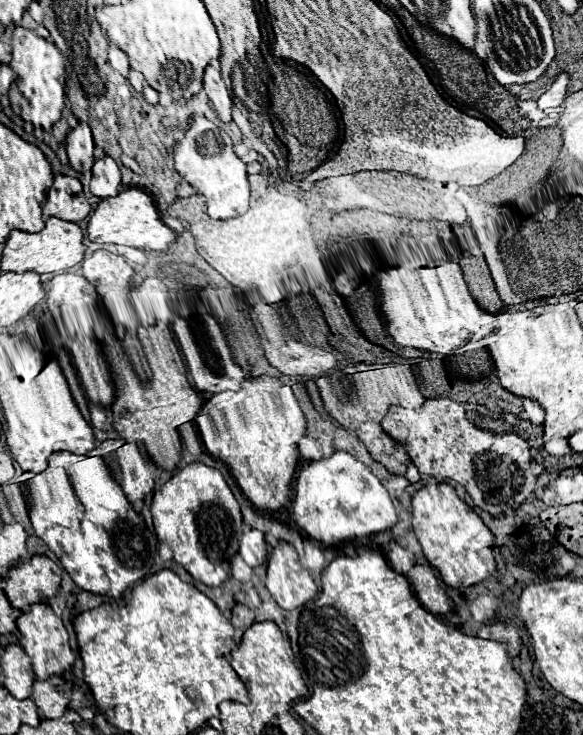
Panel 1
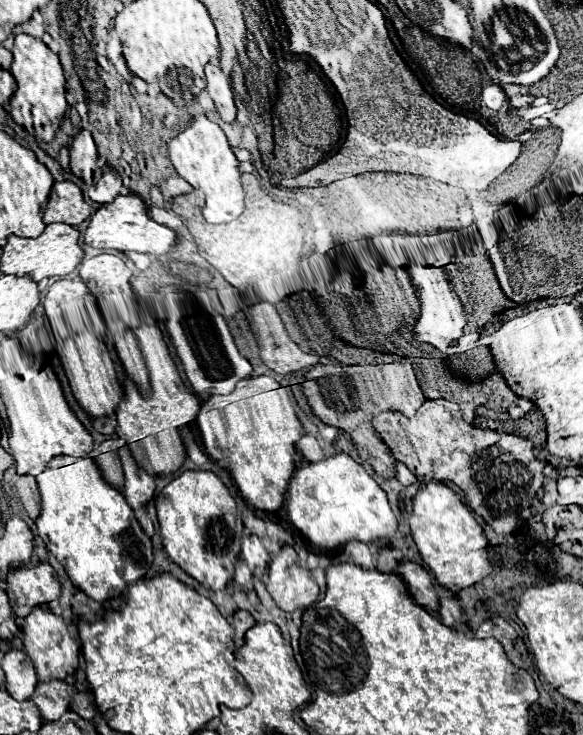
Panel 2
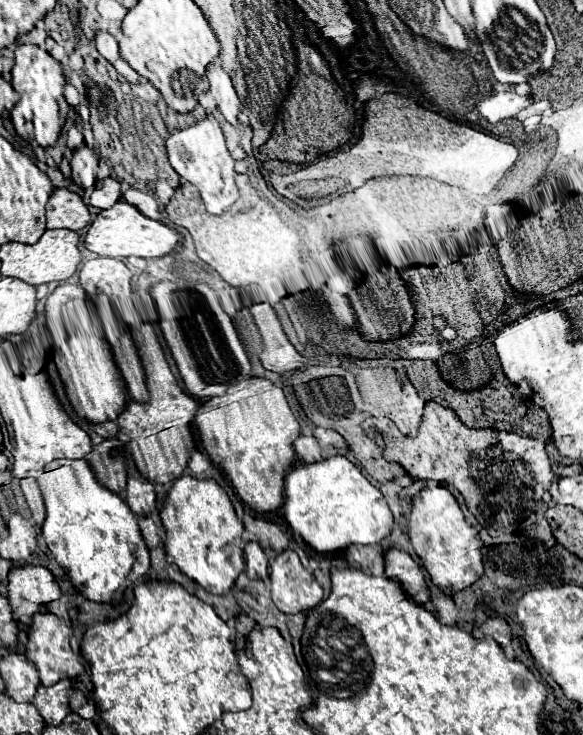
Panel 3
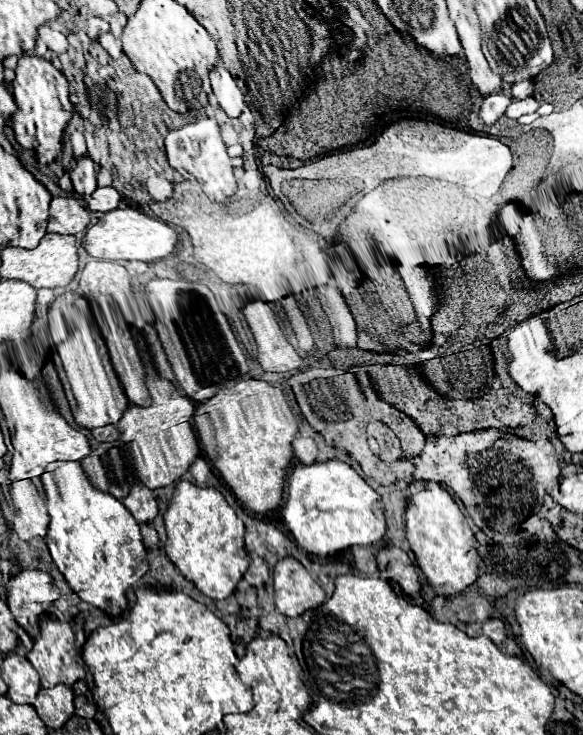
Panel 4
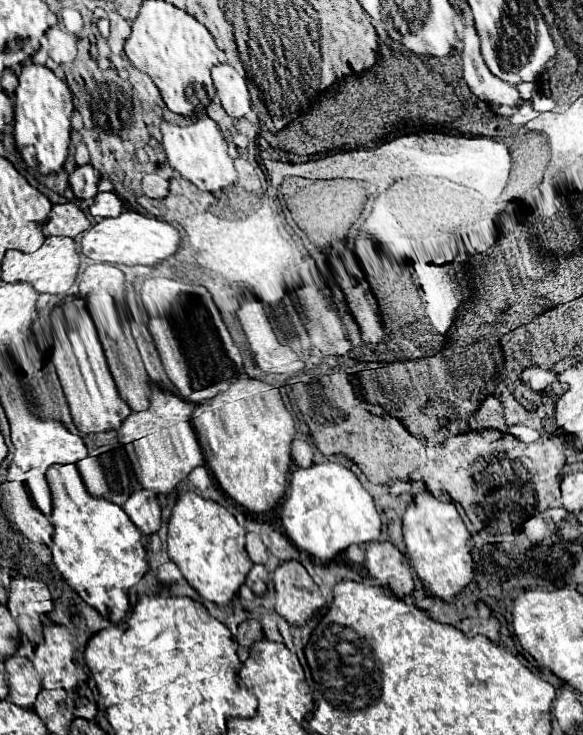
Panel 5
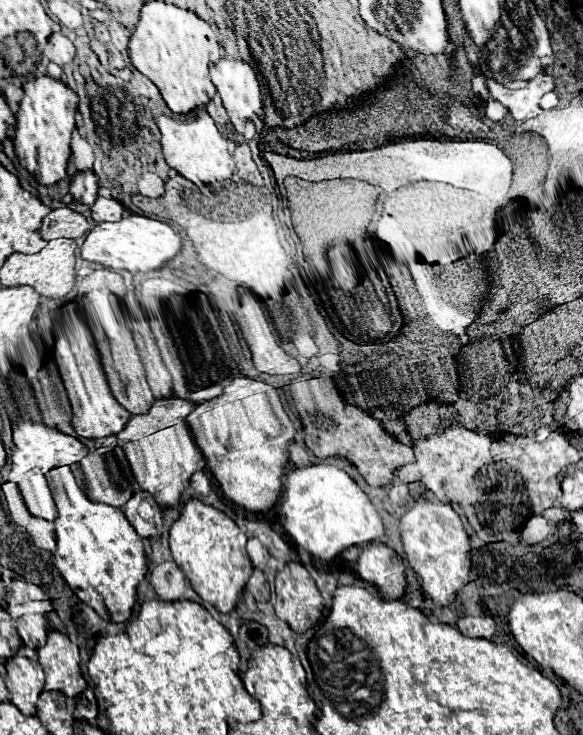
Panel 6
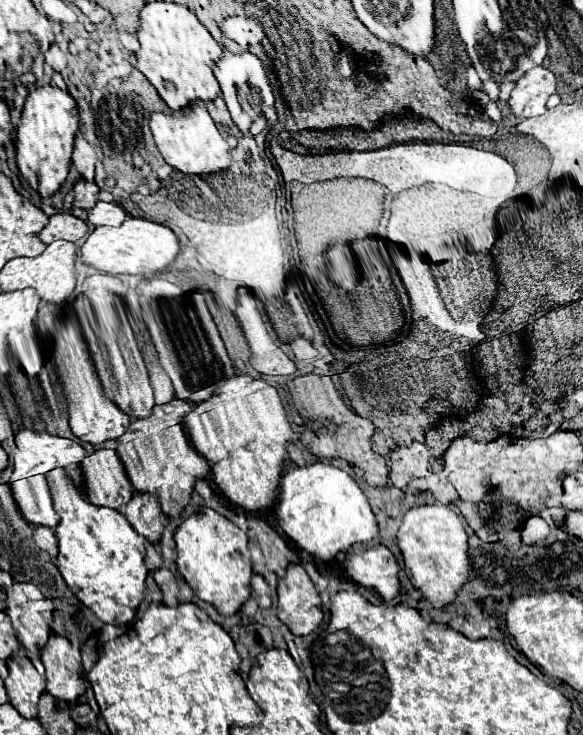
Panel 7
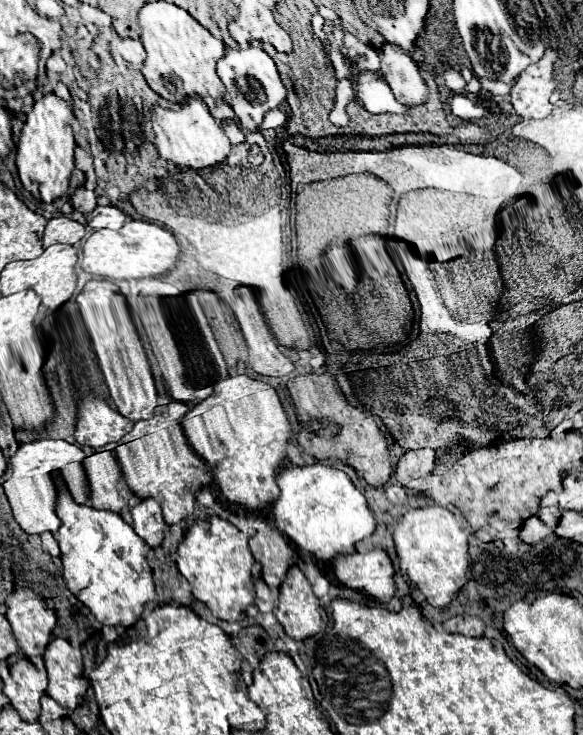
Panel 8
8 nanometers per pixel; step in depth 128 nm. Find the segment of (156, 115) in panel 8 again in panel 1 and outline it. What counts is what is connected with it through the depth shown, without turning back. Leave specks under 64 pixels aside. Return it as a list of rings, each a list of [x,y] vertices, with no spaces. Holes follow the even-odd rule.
[[[196,116],[190,122],[184,138],[174,146],[174,162],[178,174],[208,200],[206,214],[214,220],[230,220],[248,210],[250,188],[246,180],[246,164],[234,154],[230,136],[210,122],[206,116]]]

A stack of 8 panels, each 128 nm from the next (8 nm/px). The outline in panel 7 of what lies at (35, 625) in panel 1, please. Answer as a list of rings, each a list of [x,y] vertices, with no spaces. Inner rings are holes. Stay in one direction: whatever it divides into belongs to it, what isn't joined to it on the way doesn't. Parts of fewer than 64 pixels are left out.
[[[52,634],[42,650],[42,664],[48,680],[46,692],[68,704],[76,704],[86,692],[80,650],[74,648],[64,636]]]

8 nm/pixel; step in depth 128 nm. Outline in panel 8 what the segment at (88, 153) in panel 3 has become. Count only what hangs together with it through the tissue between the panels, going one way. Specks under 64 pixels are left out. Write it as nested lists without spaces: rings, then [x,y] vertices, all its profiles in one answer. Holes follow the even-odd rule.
[[[78,188],[72,198],[70,198],[74,210],[82,212],[82,214],[90,214],[94,208],[96,208],[96,194],[92,190],[86,190],[86,188]]]

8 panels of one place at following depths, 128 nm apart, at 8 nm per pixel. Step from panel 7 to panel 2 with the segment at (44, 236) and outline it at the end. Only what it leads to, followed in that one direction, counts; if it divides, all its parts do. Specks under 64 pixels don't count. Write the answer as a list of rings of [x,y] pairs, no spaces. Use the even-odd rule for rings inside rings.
[[[54,182],[48,206],[44,210],[44,222],[64,222],[70,226],[82,224],[92,214],[92,206],[84,202],[80,188],[74,182]]]

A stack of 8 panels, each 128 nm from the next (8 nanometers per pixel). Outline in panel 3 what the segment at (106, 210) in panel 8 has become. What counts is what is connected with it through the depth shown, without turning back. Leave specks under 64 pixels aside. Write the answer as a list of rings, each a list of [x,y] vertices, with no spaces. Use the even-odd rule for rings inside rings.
[[[106,178],[106,180],[98,180],[96,186],[94,186],[94,192],[90,196],[90,204],[94,208],[110,208],[114,206],[118,200],[122,198],[122,192],[120,192],[120,184],[112,178]]]

